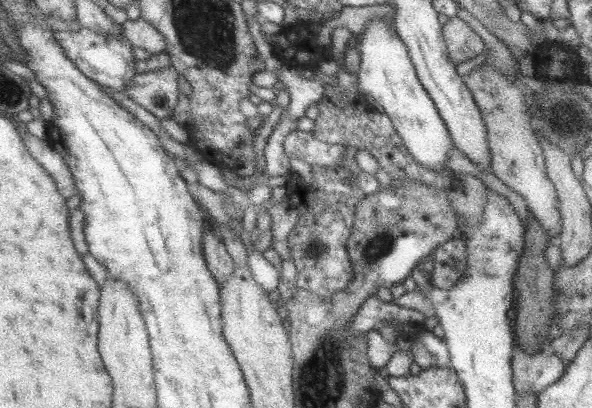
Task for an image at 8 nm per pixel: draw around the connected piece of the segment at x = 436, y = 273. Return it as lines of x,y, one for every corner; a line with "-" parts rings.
461,236
447,240
433,252
434,269
431,284
437,290
447,290
459,282
466,271
466,245

